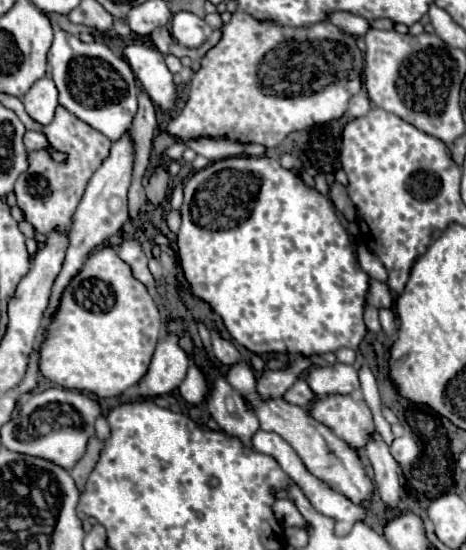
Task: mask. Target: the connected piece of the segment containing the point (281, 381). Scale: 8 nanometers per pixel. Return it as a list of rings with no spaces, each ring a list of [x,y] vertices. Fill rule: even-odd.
[[[293,357],[289,367],[283,371],[269,371],[265,369],[261,377],[257,379],[257,393],[263,401],[283,397],[283,393],[297,381],[297,377],[311,367],[311,361],[307,357]]]

